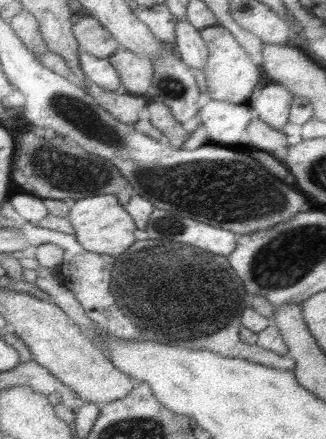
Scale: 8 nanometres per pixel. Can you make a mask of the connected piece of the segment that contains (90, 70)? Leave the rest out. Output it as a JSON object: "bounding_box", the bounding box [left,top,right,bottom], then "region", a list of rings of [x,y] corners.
{"bounding_box":[78,52,122,92],"region":[[[80,52],[78,60],[80,60],[80,68],[82,68],[86,80],[90,80],[90,82],[94,82],[106,90],[112,90],[112,92],[122,84],[118,72],[108,62],[108,58],[102,60],[102,58],[92,56],[88,52]]]}

